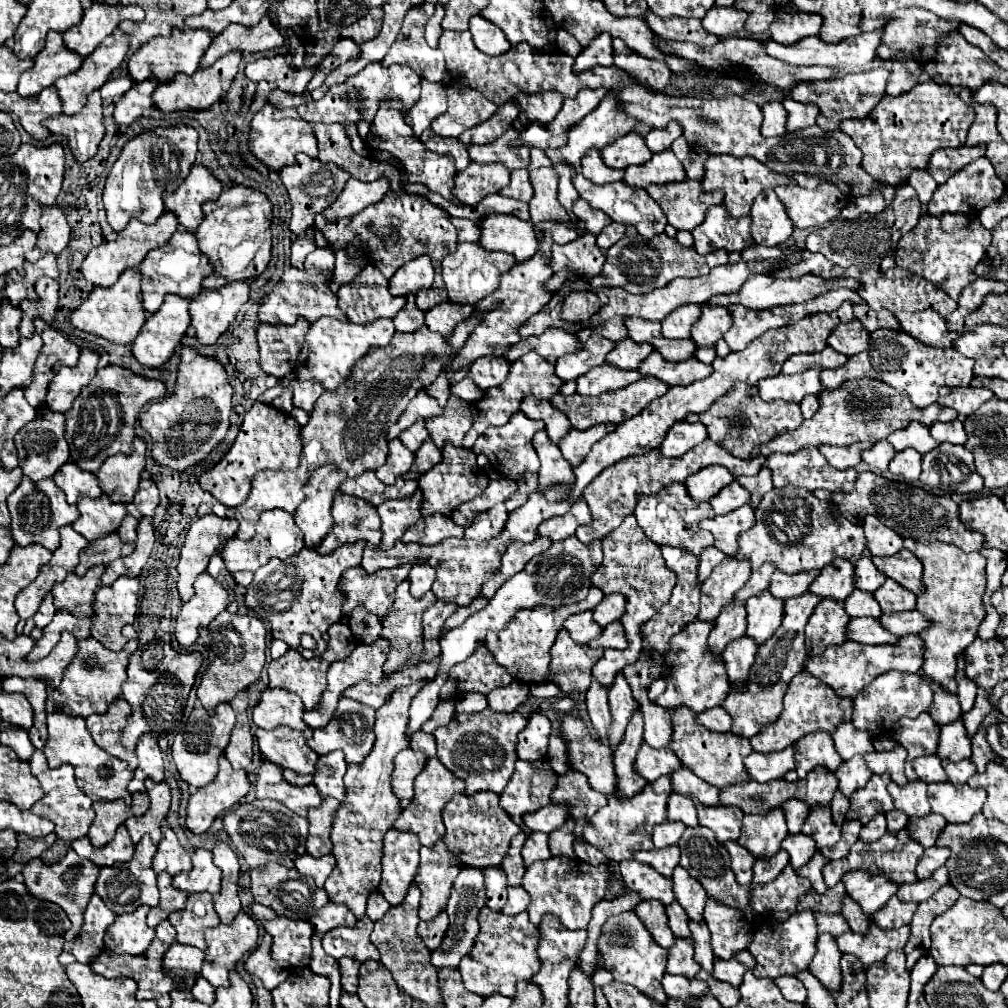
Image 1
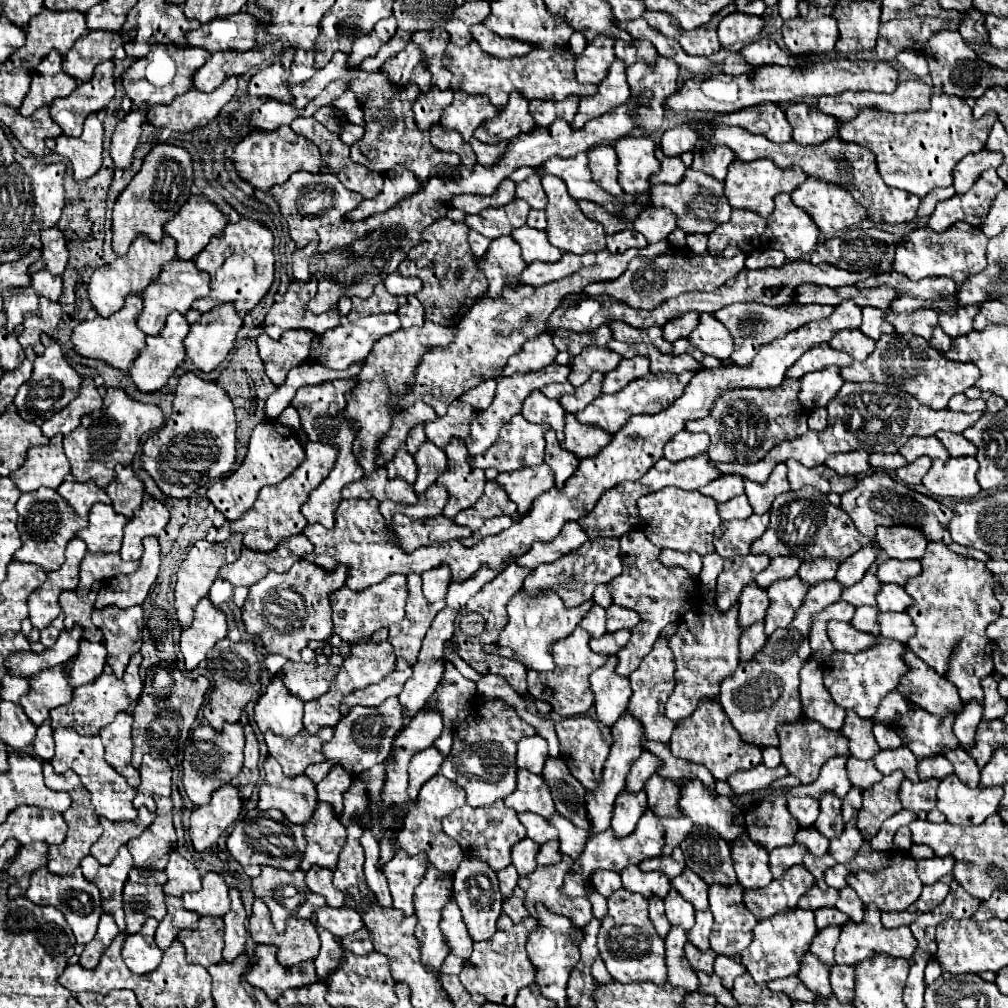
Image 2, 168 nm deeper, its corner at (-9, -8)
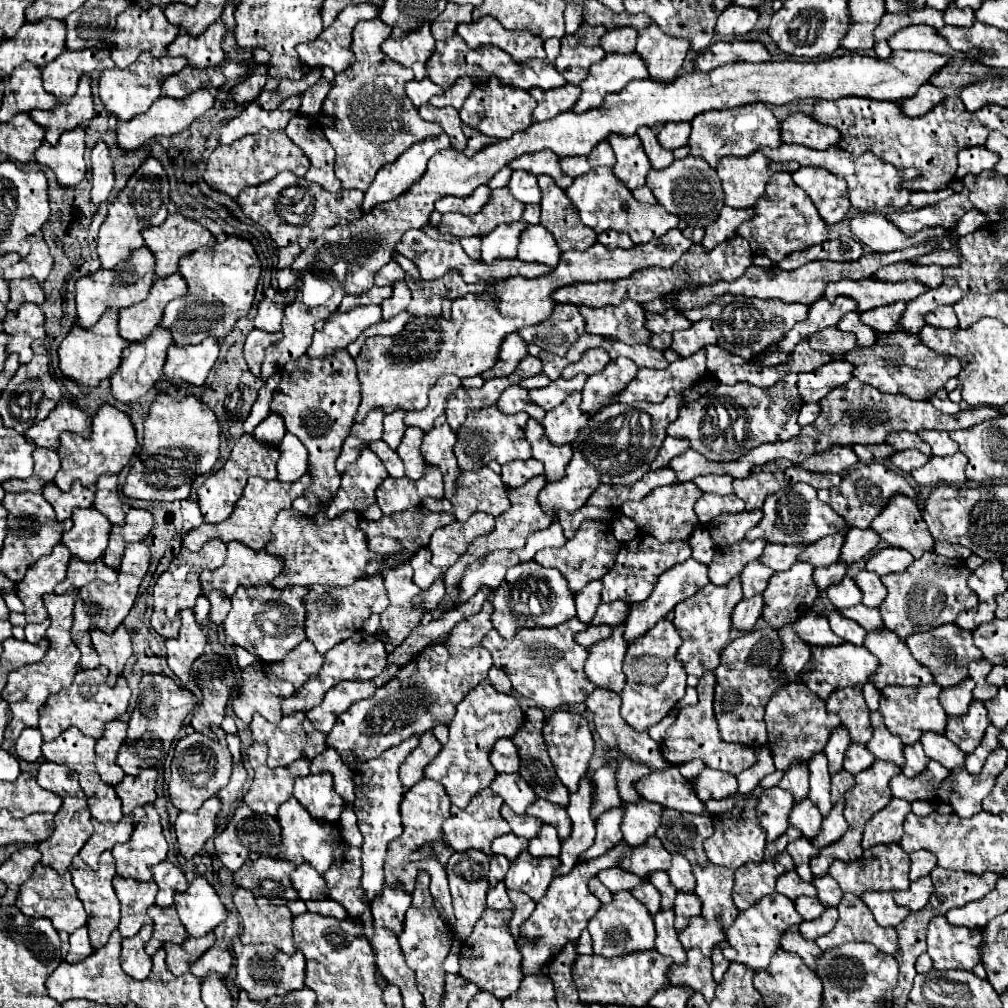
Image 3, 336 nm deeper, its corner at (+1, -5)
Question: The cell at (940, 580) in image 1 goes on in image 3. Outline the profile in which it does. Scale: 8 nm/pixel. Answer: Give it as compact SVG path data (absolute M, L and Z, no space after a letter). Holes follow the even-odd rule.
M926 552L920 560L914 560L906 572L884 576L882 584L888 588L888 596L884 598L884 604L880 604L878 608L884 626L890 632L894 632L900 640L904 640L914 632L930 628L934 620L954 622L954 616L978 604L978 596L966 584L970 574L972 570L966 568L964 560L952 560L936 552ZM910 616L916 616L916 620L912 620Z

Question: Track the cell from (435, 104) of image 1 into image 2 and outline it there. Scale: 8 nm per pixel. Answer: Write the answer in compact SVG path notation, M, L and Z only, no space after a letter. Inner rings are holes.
M430 89L426 95L418 95L416 103L414 103L414 115L416 115L416 123L420 131L430 131L430 127L434 127L434 123L440 123L442 119L442 111L452 103L454 93L448 91L440 91L440 89Z

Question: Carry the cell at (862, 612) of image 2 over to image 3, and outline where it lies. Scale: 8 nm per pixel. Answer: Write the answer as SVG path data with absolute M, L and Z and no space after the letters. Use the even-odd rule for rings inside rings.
M832 610L830 616L828 616L828 620L830 620L830 628L832 628L832 632L836 632L836 636L840 636L844 642L862 646L864 636L866 636L866 630L860 628L860 624L856 624L854 620L842 618L838 614L838 610Z

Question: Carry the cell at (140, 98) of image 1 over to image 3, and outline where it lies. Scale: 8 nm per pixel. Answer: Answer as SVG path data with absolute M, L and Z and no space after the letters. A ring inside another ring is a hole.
M96 142L92 150L92 194L90 200L94 206L106 200L114 186L114 166L110 158L110 148L104 142Z

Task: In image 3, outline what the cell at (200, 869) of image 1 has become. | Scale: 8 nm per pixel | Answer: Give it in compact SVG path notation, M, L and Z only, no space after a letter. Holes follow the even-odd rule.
M196 878L186 892L174 896L180 922L190 936L204 936L226 920L228 912L206 878Z

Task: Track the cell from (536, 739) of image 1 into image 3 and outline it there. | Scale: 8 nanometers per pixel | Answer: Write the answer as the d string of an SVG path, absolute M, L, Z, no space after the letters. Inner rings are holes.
M500 738L492 748L492 766L496 772L518 772L520 768L520 756L518 748L512 744L510 738Z

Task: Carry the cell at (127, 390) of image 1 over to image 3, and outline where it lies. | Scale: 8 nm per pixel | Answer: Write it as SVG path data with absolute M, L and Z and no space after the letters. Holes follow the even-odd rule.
M104 404L92 418L92 436L88 440L84 440L78 434L72 434L72 432L64 432L60 436L58 456L62 460L62 466L54 478L54 484L60 490L68 490L74 484L74 480L78 480L90 488L96 484L98 476L118 474L128 464L132 452L136 450L136 444L138 442L136 442L136 434L134 434L130 418L124 412Z

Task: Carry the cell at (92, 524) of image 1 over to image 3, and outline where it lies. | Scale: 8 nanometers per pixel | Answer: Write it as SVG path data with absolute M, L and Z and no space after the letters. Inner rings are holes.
M76 508L76 512L72 512L72 522L74 526L62 536L64 546L68 546L72 556L84 562L98 560L108 548L108 534L112 528L108 518L96 508Z

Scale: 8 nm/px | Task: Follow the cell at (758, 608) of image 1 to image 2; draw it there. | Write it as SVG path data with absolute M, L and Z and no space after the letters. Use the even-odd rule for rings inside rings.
M798 577L776 581L766 589L770 605L768 605L766 619L764 619L764 625L766 625L764 631L766 631L768 637L776 629L784 629L784 627L790 625L796 609L804 601L806 591L808 591L808 585L804 585Z

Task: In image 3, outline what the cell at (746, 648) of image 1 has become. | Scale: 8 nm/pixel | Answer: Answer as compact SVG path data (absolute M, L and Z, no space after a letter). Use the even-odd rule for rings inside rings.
M762 594L760 596L752 596L748 600L740 600L732 612L732 624L738 628L738 630L752 630L754 624L758 622L760 614L762 614L762 608L764 608L764 598Z

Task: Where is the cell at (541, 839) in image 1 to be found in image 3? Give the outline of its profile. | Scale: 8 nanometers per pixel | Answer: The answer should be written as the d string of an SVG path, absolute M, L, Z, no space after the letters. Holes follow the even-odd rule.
M544 824L540 832L530 840L528 850L532 856L558 856L560 854L560 838L550 824Z

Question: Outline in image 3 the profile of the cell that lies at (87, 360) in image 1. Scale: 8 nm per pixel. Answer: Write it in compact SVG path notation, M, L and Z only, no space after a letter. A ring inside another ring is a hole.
M64 402L64 404L58 404L46 420L34 424L24 436L34 446L56 450L60 444L62 432L74 432L80 436L90 436L90 418L86 416L86 412L78 410L74 404Z

